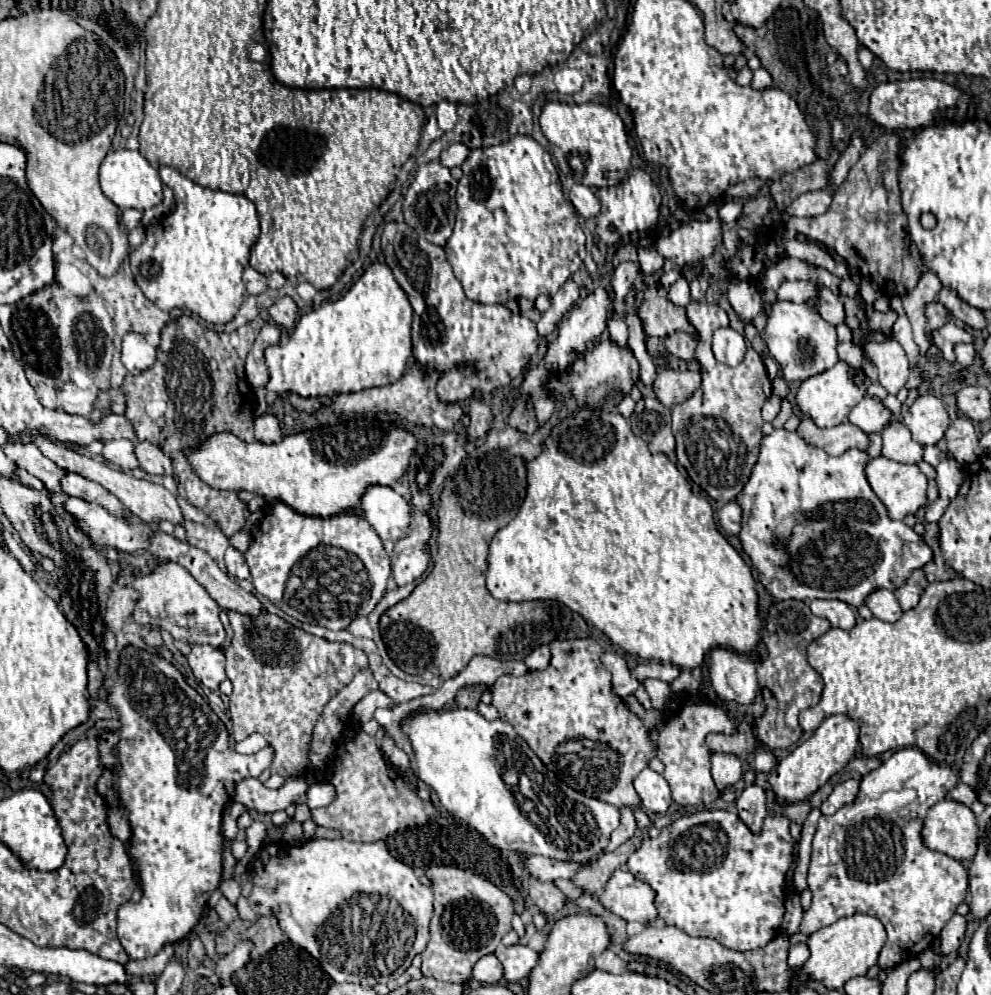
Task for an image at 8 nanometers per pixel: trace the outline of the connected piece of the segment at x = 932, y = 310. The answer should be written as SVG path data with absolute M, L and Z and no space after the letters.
M934 302L934 304L926 306L926 316L928 316L926 332L940 328L940 326L942 326L942 324L946 324L946 322L948 322L948 318L950 318L948 310L946 310L946 308L944 308L940 302Z

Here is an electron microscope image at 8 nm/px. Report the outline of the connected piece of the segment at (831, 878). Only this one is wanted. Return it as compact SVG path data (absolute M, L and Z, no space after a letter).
M900 748L874 772L868 772L860 780L860 790L852 804L842 806L832 816L820 816L812 858L808 866L808 890L812 892L812 904L804 912L800 932L810 936L812 932L836 922L838 918L868 914L876 916L886 928L886 942L878 956L878 968L890 970L898 964L920 956L938 938L946 922L956 914L956 906L966 900L968 874L966 868L954 858L928 850L922 844L920 830L930 806L946 798L946 792L958 784L956 770L950 766L938 766L926 758L918 748Z

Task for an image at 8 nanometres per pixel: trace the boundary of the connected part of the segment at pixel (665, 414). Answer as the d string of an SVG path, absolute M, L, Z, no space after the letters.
M642 396L630 416L632 430L642 438L650 452L672 454L674 434L670 428L670 410L654 396Z

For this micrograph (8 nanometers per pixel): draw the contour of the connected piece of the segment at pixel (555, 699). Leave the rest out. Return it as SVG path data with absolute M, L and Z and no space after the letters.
M592 638L552 640L550 650L552 660L546 670L530 670L524 676L500 676L492 690L492 706L498 708L500 718L506 720L516 734L528 742L538 758L570 788L616 808L640 806L632 778L648 766L648 758L654 756L654 746L640 718L624 706L620 696L614 694L610 672L606 672L600 662L604 650Z

